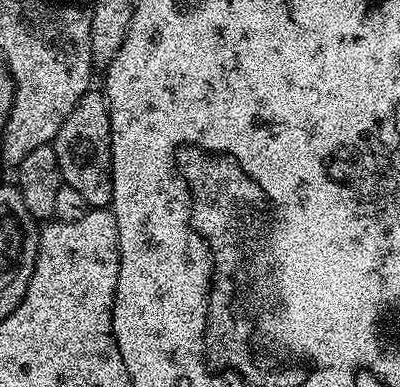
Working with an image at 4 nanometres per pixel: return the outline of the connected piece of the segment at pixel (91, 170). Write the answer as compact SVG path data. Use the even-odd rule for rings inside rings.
M101 91L85 92L76 102L72 114L64 118L64 126L54 139L56 162L60 166L62 183L72 186L84 198L87 209L110 208L114 199L110 159L112 158L112 138L110 137L110 107Z

